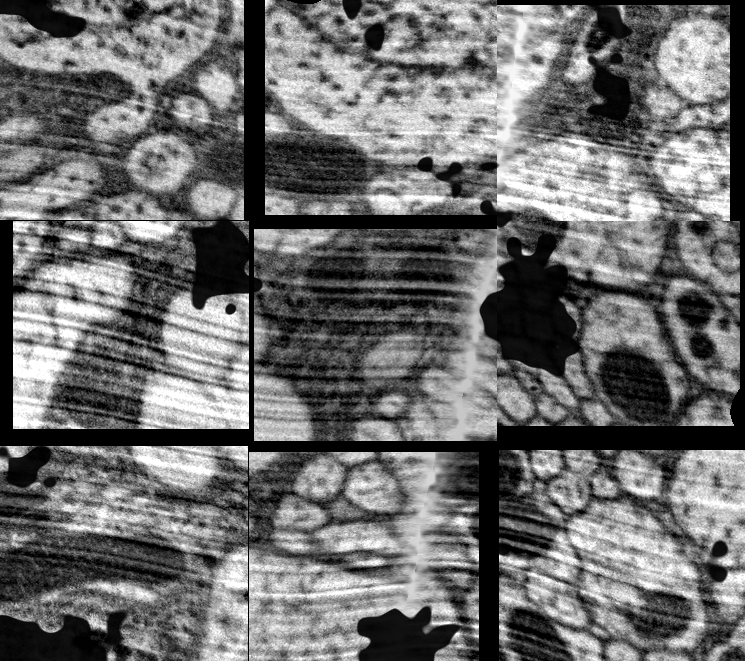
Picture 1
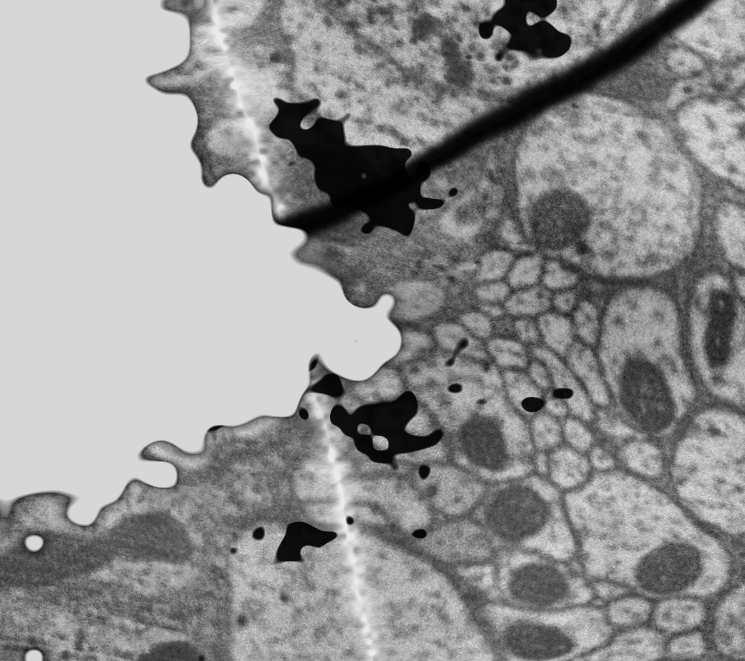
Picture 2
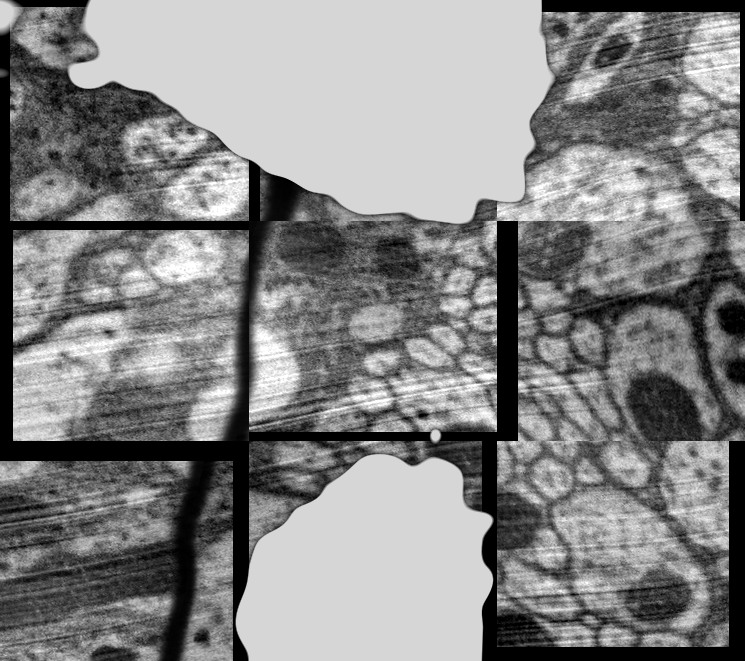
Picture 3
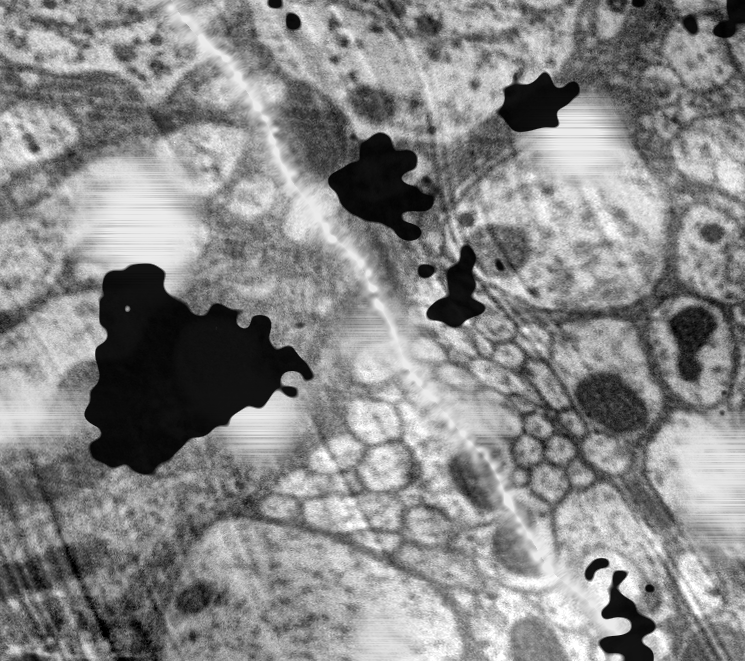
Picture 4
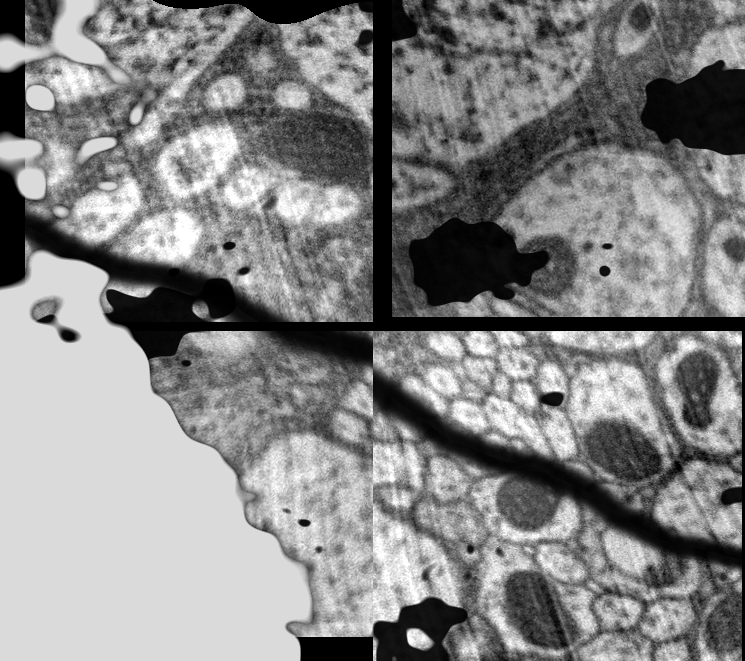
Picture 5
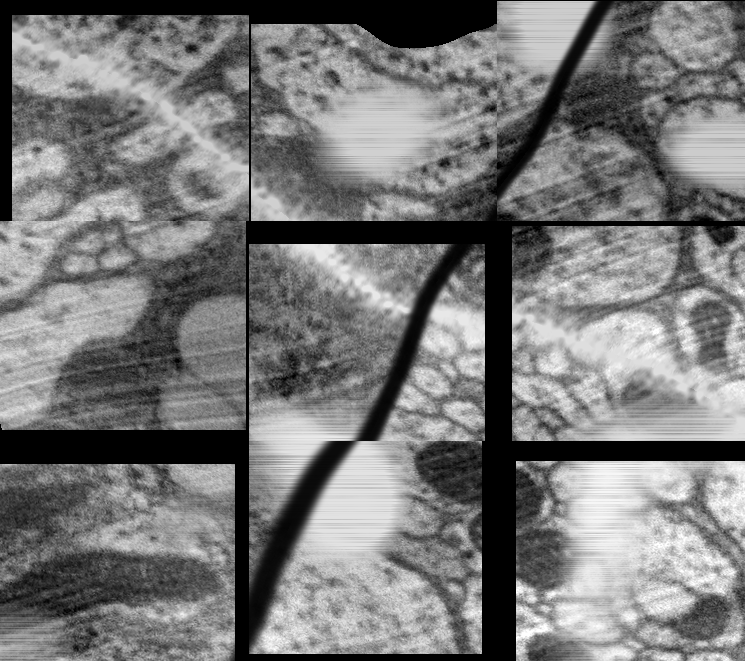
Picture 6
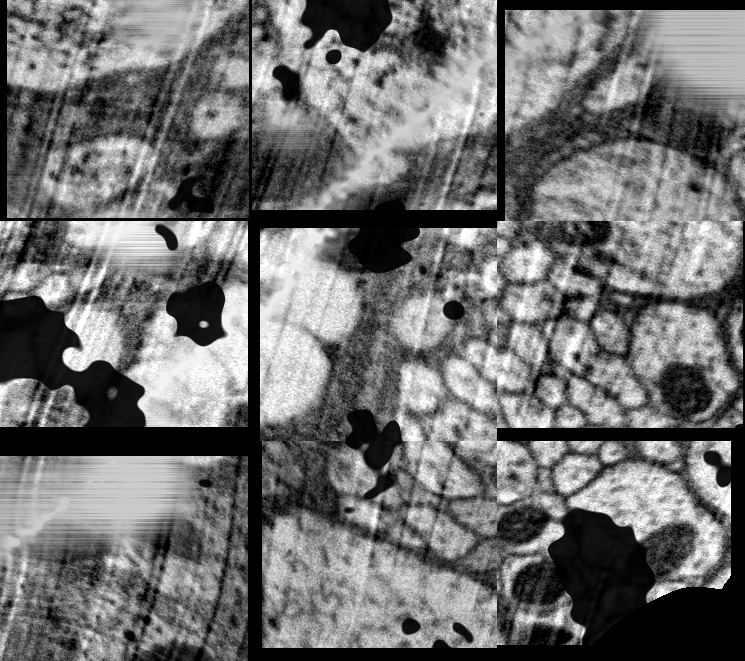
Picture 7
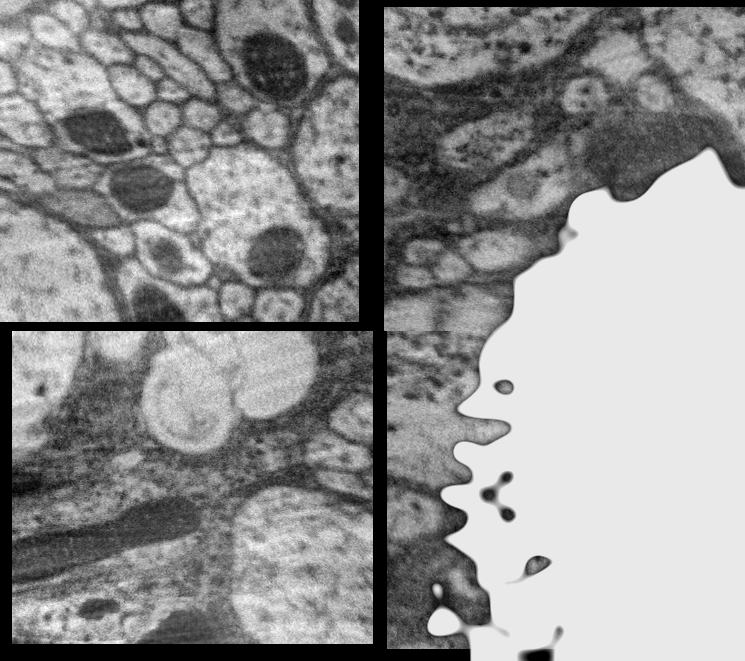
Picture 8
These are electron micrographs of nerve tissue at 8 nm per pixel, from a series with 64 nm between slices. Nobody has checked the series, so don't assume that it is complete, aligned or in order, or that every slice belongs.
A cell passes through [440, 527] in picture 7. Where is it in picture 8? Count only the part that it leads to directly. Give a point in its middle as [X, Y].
[20, 168]

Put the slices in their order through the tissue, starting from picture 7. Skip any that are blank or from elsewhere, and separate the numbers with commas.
7, 2, 8, 3, 1, 6, 5, 4

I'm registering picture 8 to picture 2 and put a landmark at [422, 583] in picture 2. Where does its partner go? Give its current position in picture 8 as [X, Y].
[62, 241]

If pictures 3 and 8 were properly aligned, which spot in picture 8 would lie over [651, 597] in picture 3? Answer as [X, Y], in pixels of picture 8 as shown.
[266, 251]

